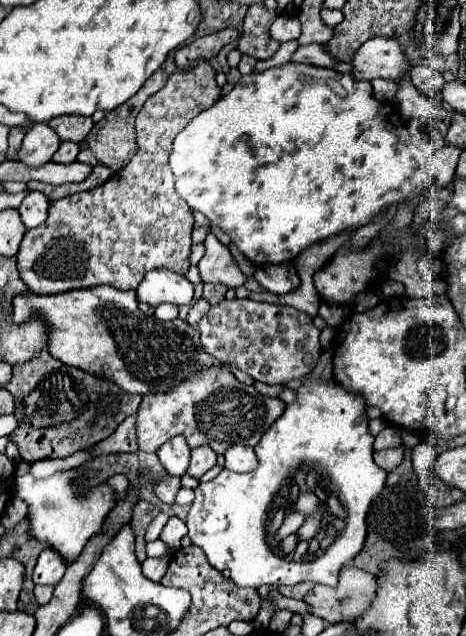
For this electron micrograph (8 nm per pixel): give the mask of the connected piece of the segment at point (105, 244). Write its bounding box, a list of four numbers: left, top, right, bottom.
[16,62,220,294]

